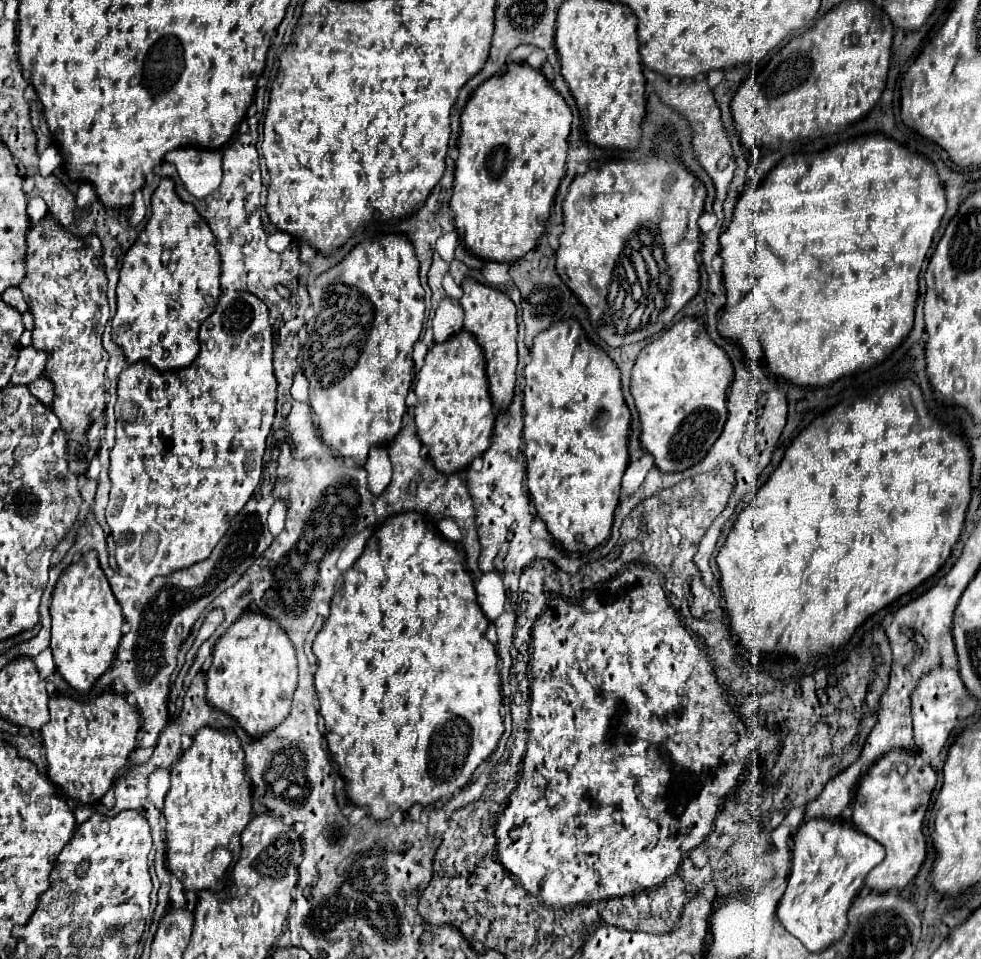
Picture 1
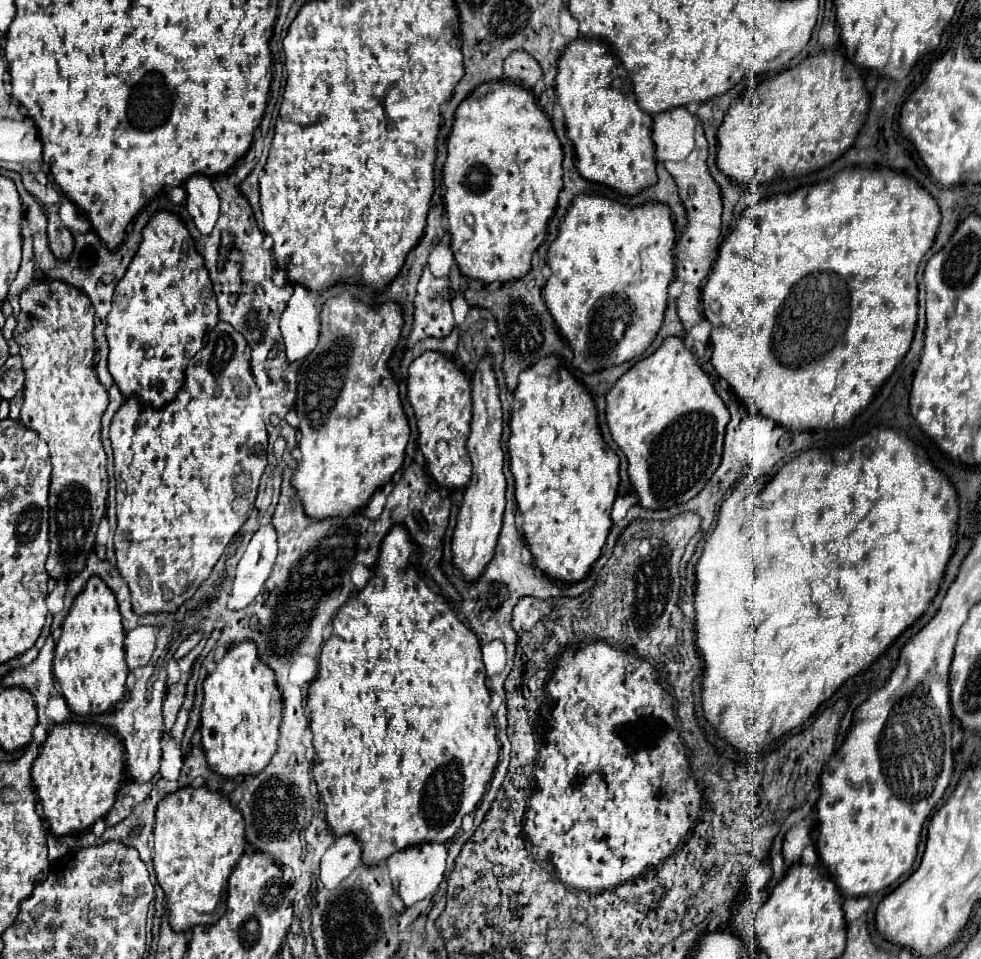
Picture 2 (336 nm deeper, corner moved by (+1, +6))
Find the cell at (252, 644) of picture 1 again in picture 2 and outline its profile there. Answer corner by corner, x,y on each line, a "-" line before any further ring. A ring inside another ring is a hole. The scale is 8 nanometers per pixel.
244,640
240,644
234,644
232,648
228,648
224,658
216,662
216,670
204,680
200,734
210,768
228,778
234,778
238,774
258,774
260,770
266,768
266,764
276,752
276,744
280,738
280,722
282,722
282,696
276,686
274,670
270,670
268,664
262,662
254,642

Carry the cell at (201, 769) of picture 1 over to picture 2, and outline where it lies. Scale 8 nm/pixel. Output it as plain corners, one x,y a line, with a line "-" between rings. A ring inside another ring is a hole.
186,786
172,794
168,794
156,808
156,824
154,824
154,872
156,880
162,886
168,912
170,926
180,932
198,924
214,924
226,912
226,896
228,896
228,878
244,854
246,838
244,838
244,818
242,812
220,792
212,792
206,786

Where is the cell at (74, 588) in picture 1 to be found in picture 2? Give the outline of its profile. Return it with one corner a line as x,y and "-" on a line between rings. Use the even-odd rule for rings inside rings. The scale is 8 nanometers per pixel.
92,576
86,588
74,598
68,616
62,622
62,634
54,652
54,678
66,700
76,714
102,714
108,712
126,694
126,650
124,628
120,622
118,602
114,592
102,578

